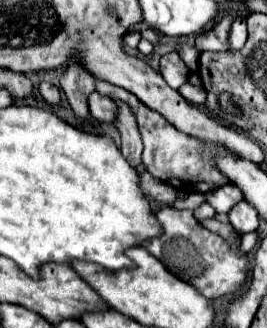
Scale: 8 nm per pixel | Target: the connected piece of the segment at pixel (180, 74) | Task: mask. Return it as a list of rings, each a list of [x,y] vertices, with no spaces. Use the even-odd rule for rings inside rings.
[[[176,51],[166,53],[160,57],[160,75],[164,77],[164,81],[178,90],[180,85],[184,85],[188,81],[191,72],[184,65],[184,61],[178,57]]]

